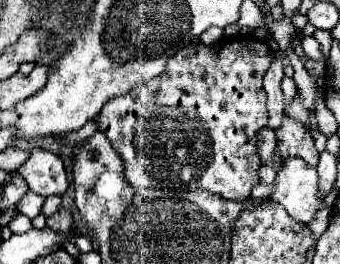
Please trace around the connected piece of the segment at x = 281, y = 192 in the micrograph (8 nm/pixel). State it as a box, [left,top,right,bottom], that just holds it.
[270,157,322,223]

